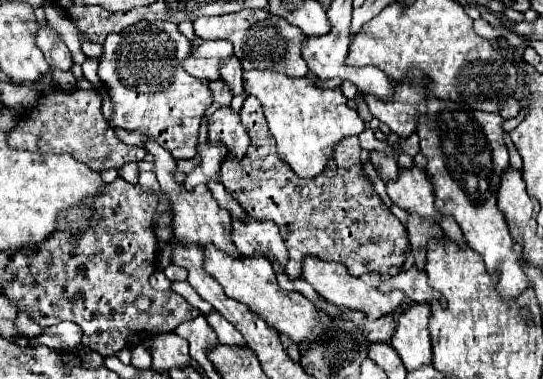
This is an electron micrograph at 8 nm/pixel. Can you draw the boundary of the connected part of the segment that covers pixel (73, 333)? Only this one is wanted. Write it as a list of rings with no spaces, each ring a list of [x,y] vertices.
[[[63,321],[63,323],[57,323],[57,325],[51,325],[51,327],[45,327],[43,333],[39,337],[33,337],[29,339],[29,345],[31,347],[37,347],[37,345],[45,345],[49,349],[59,349],[59,351],[67,351],[67,349],[75,349],[77,345],[81,345],[81,327],[77,323],[71,323],[71,321]]]

